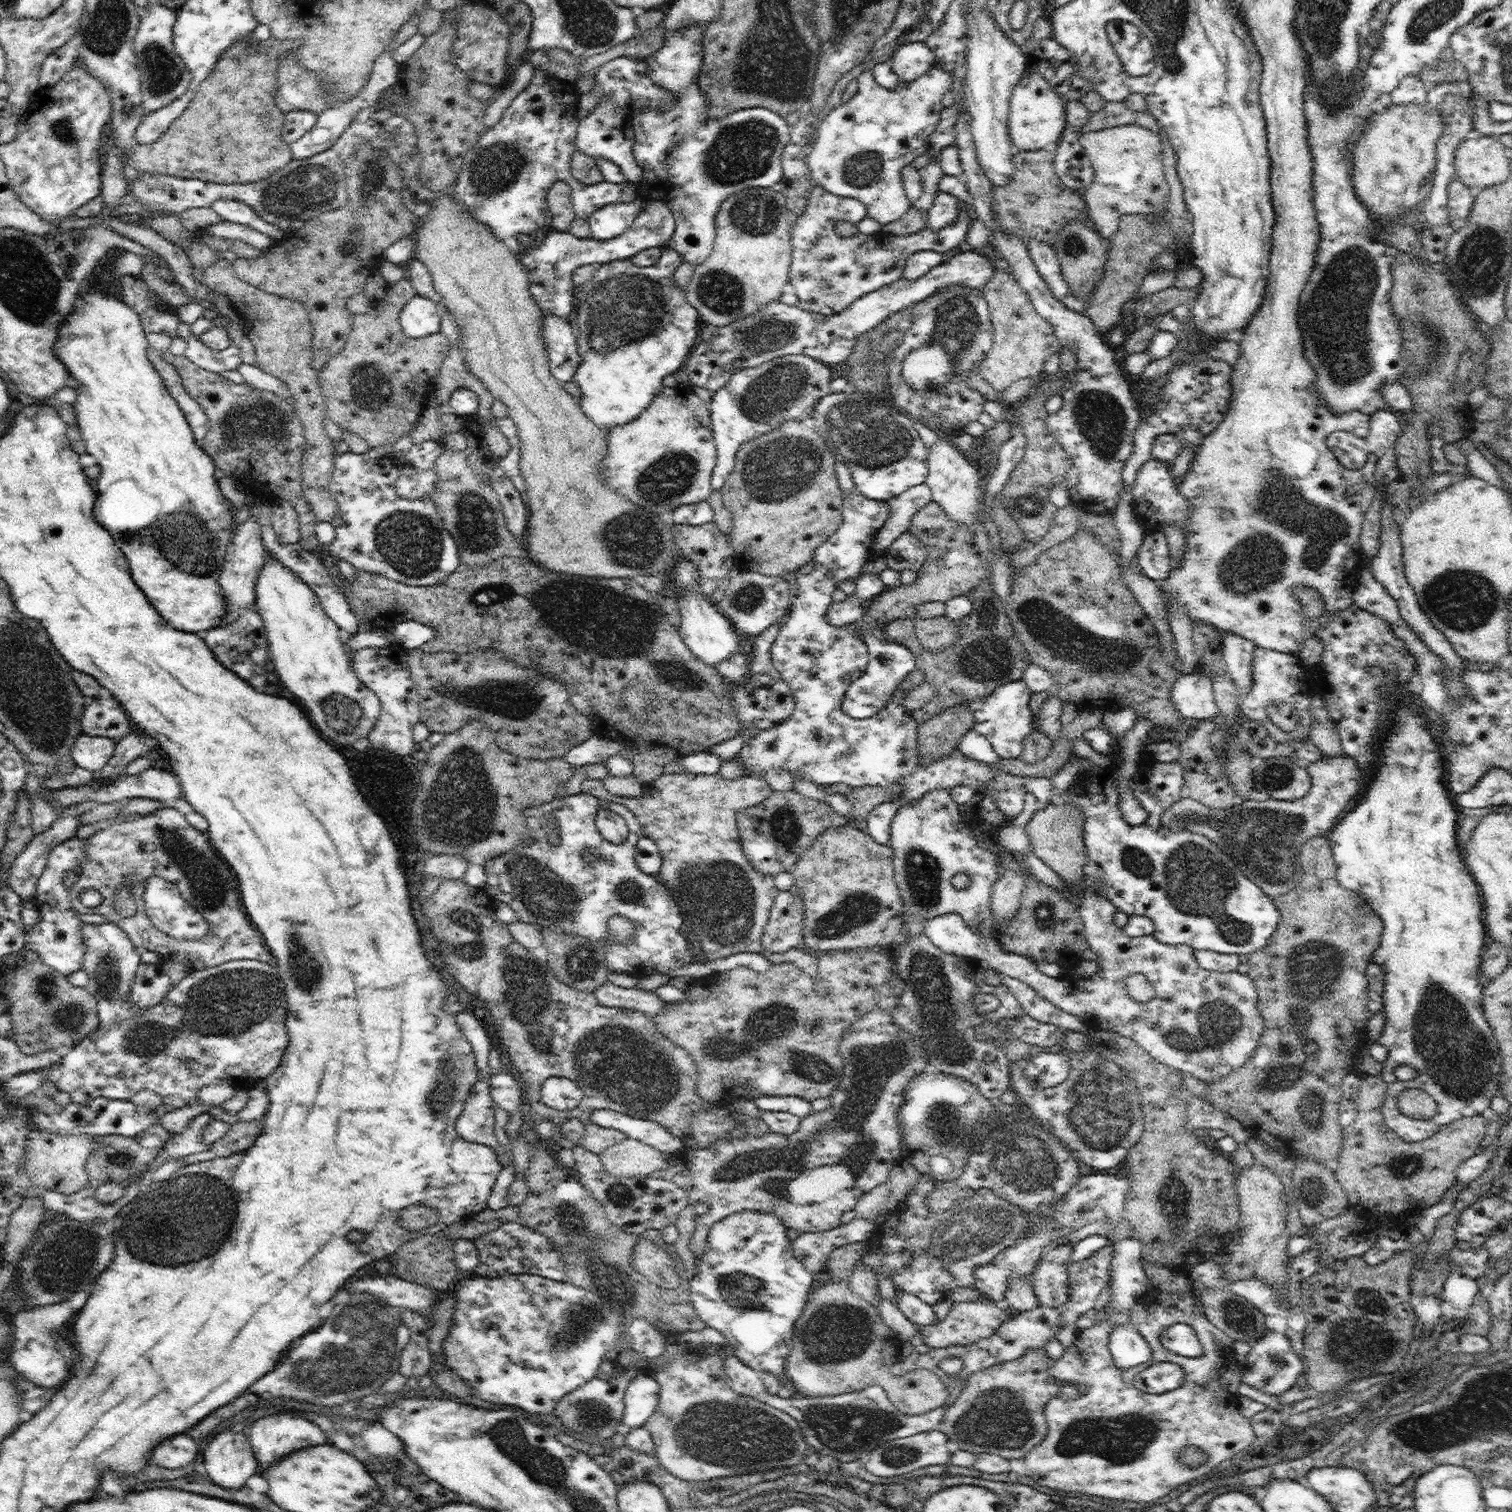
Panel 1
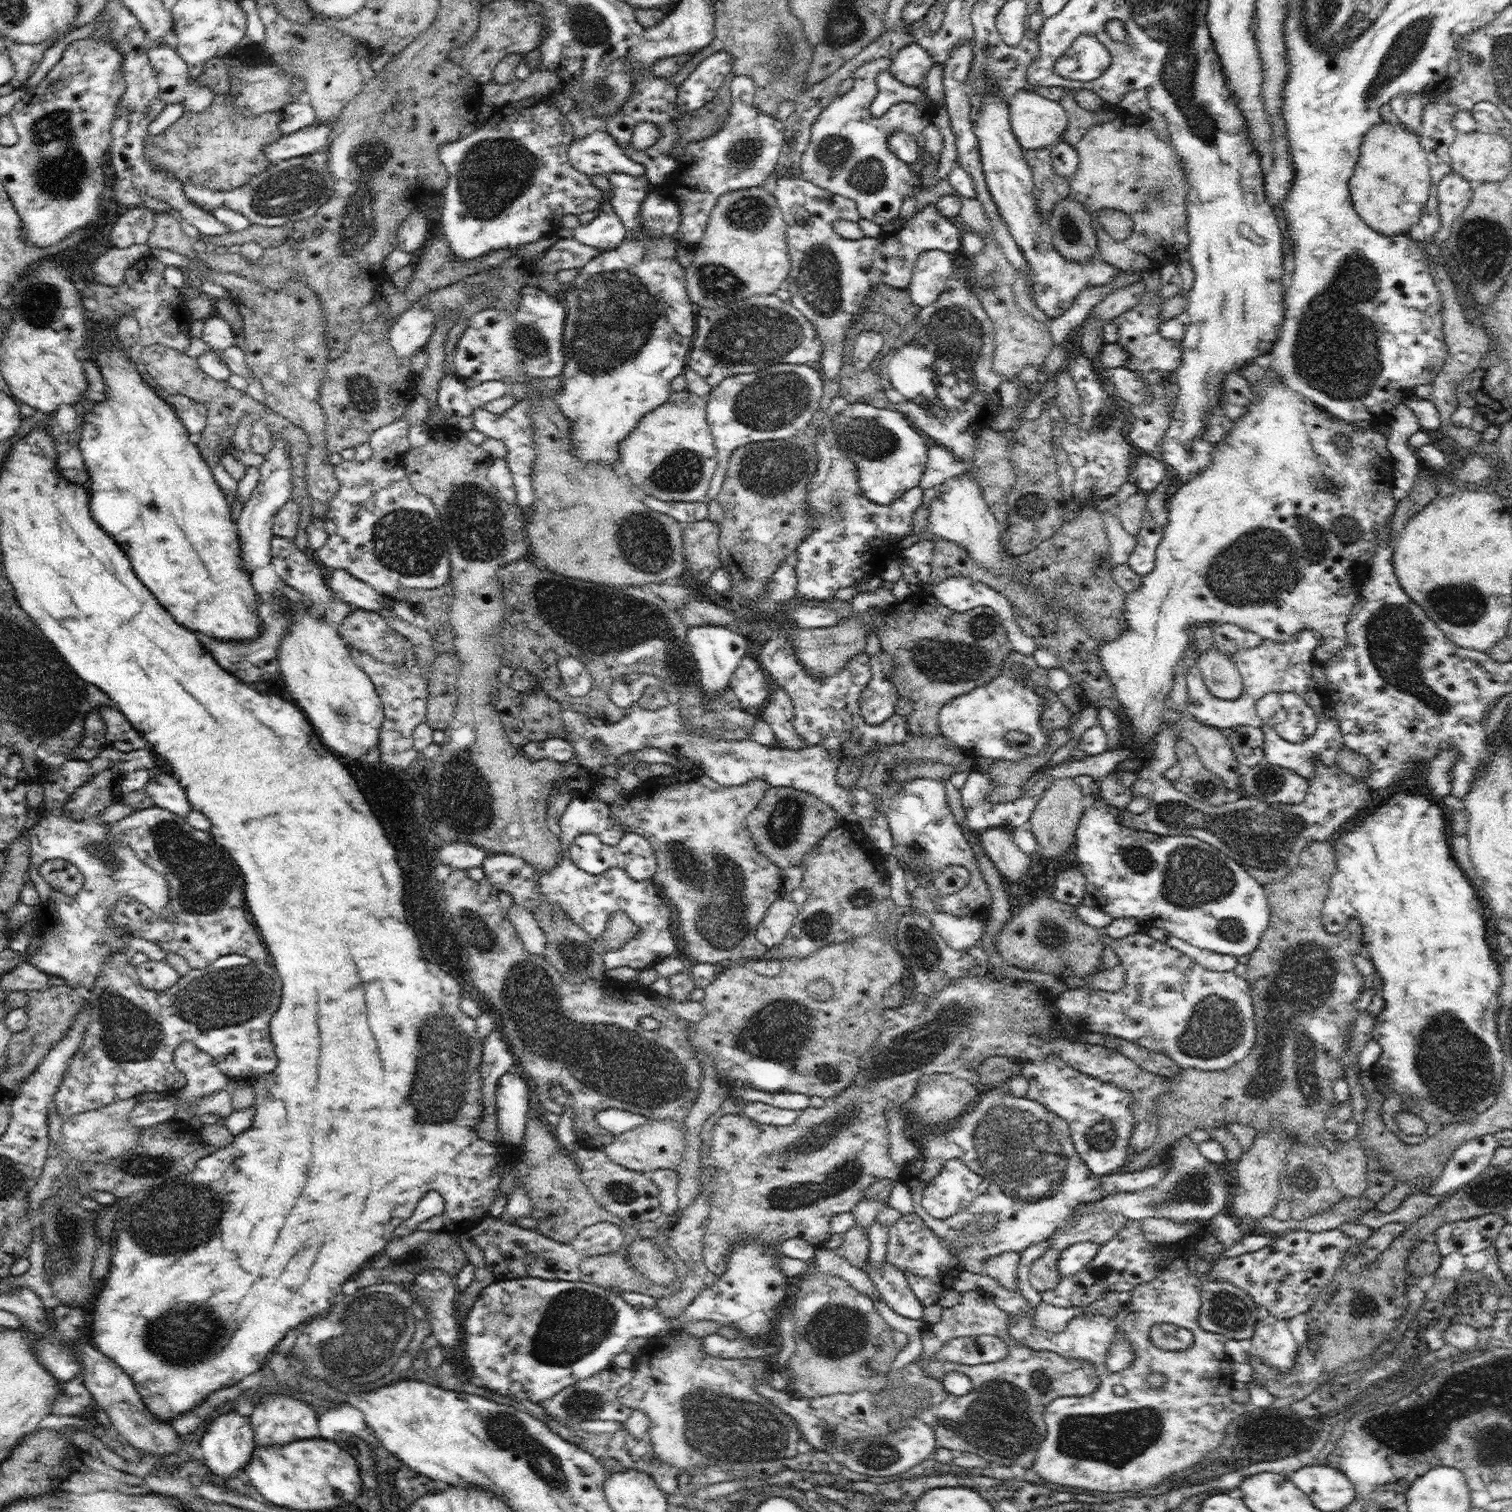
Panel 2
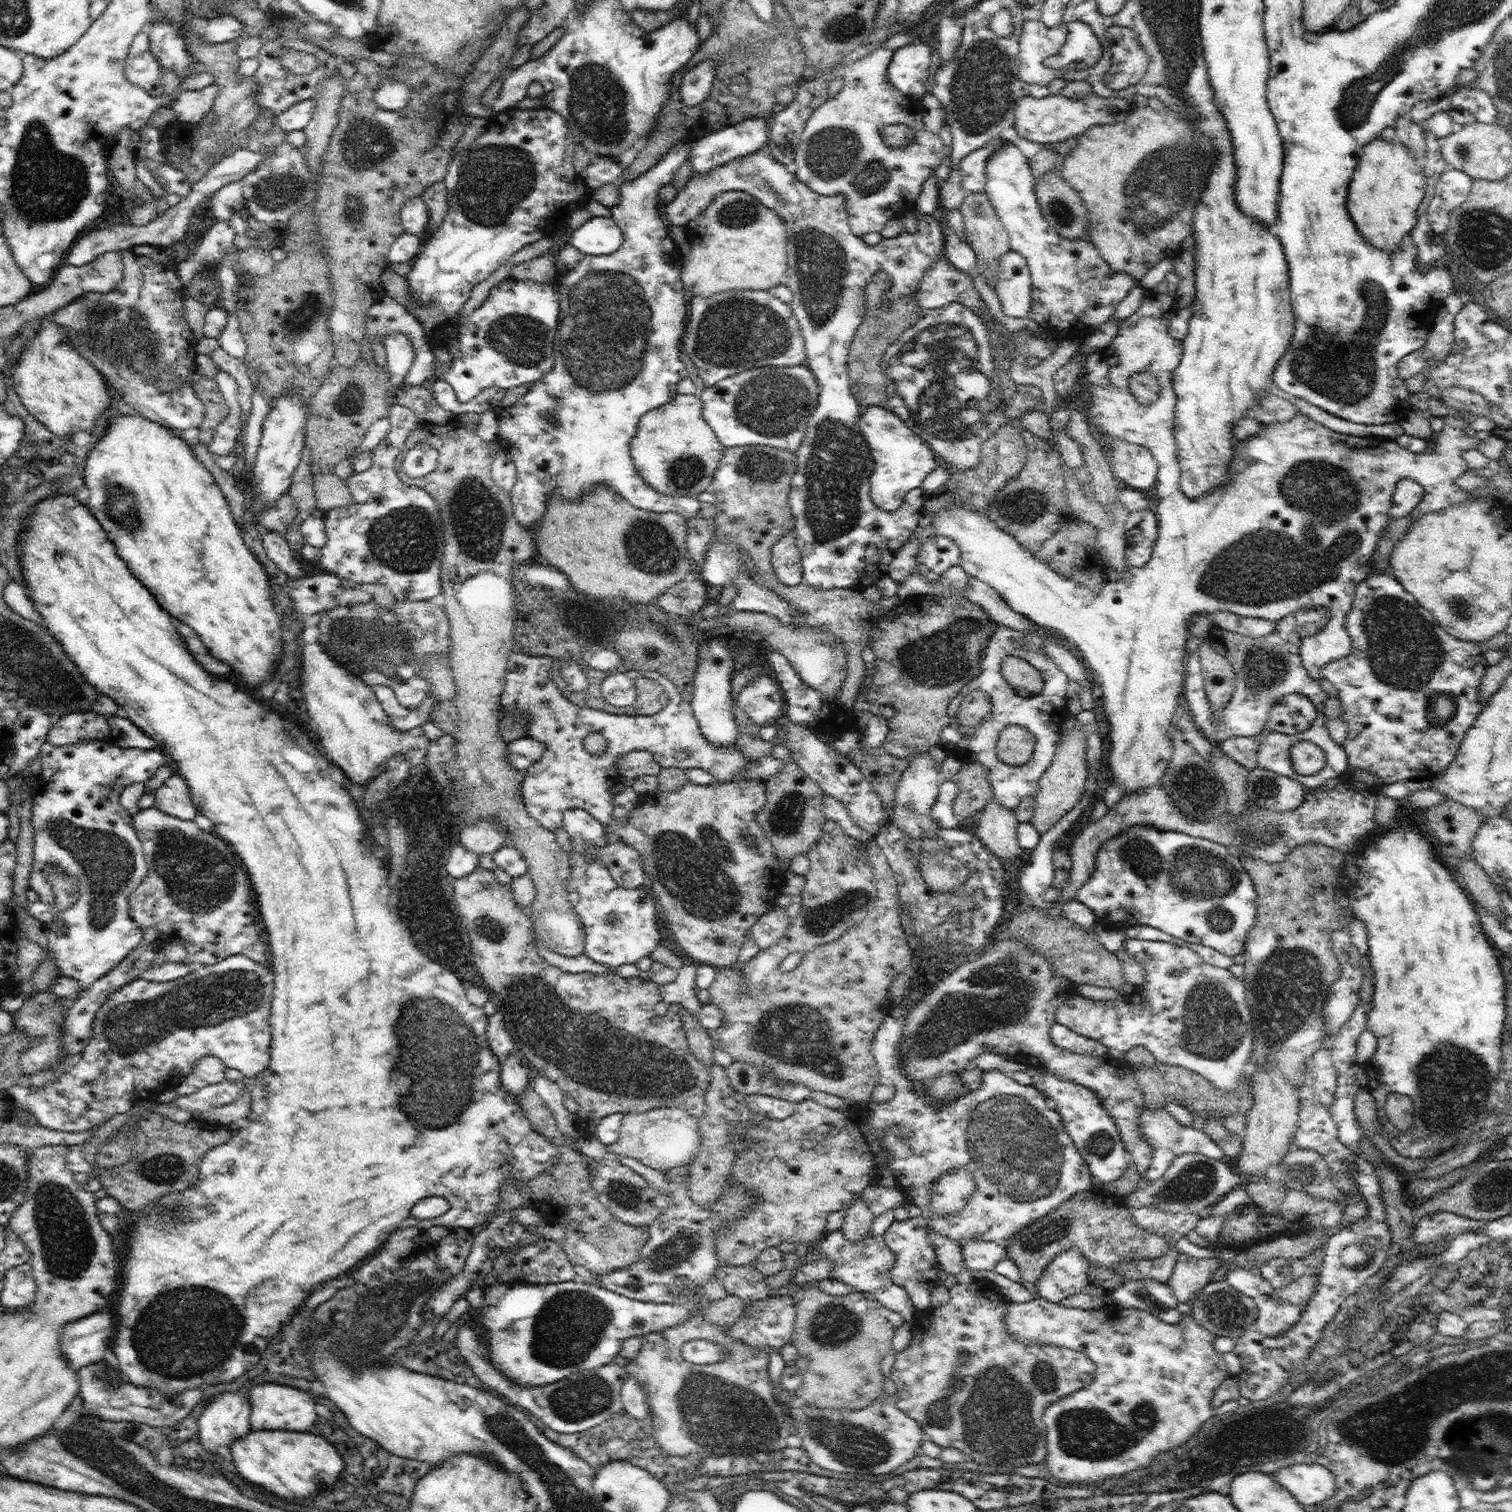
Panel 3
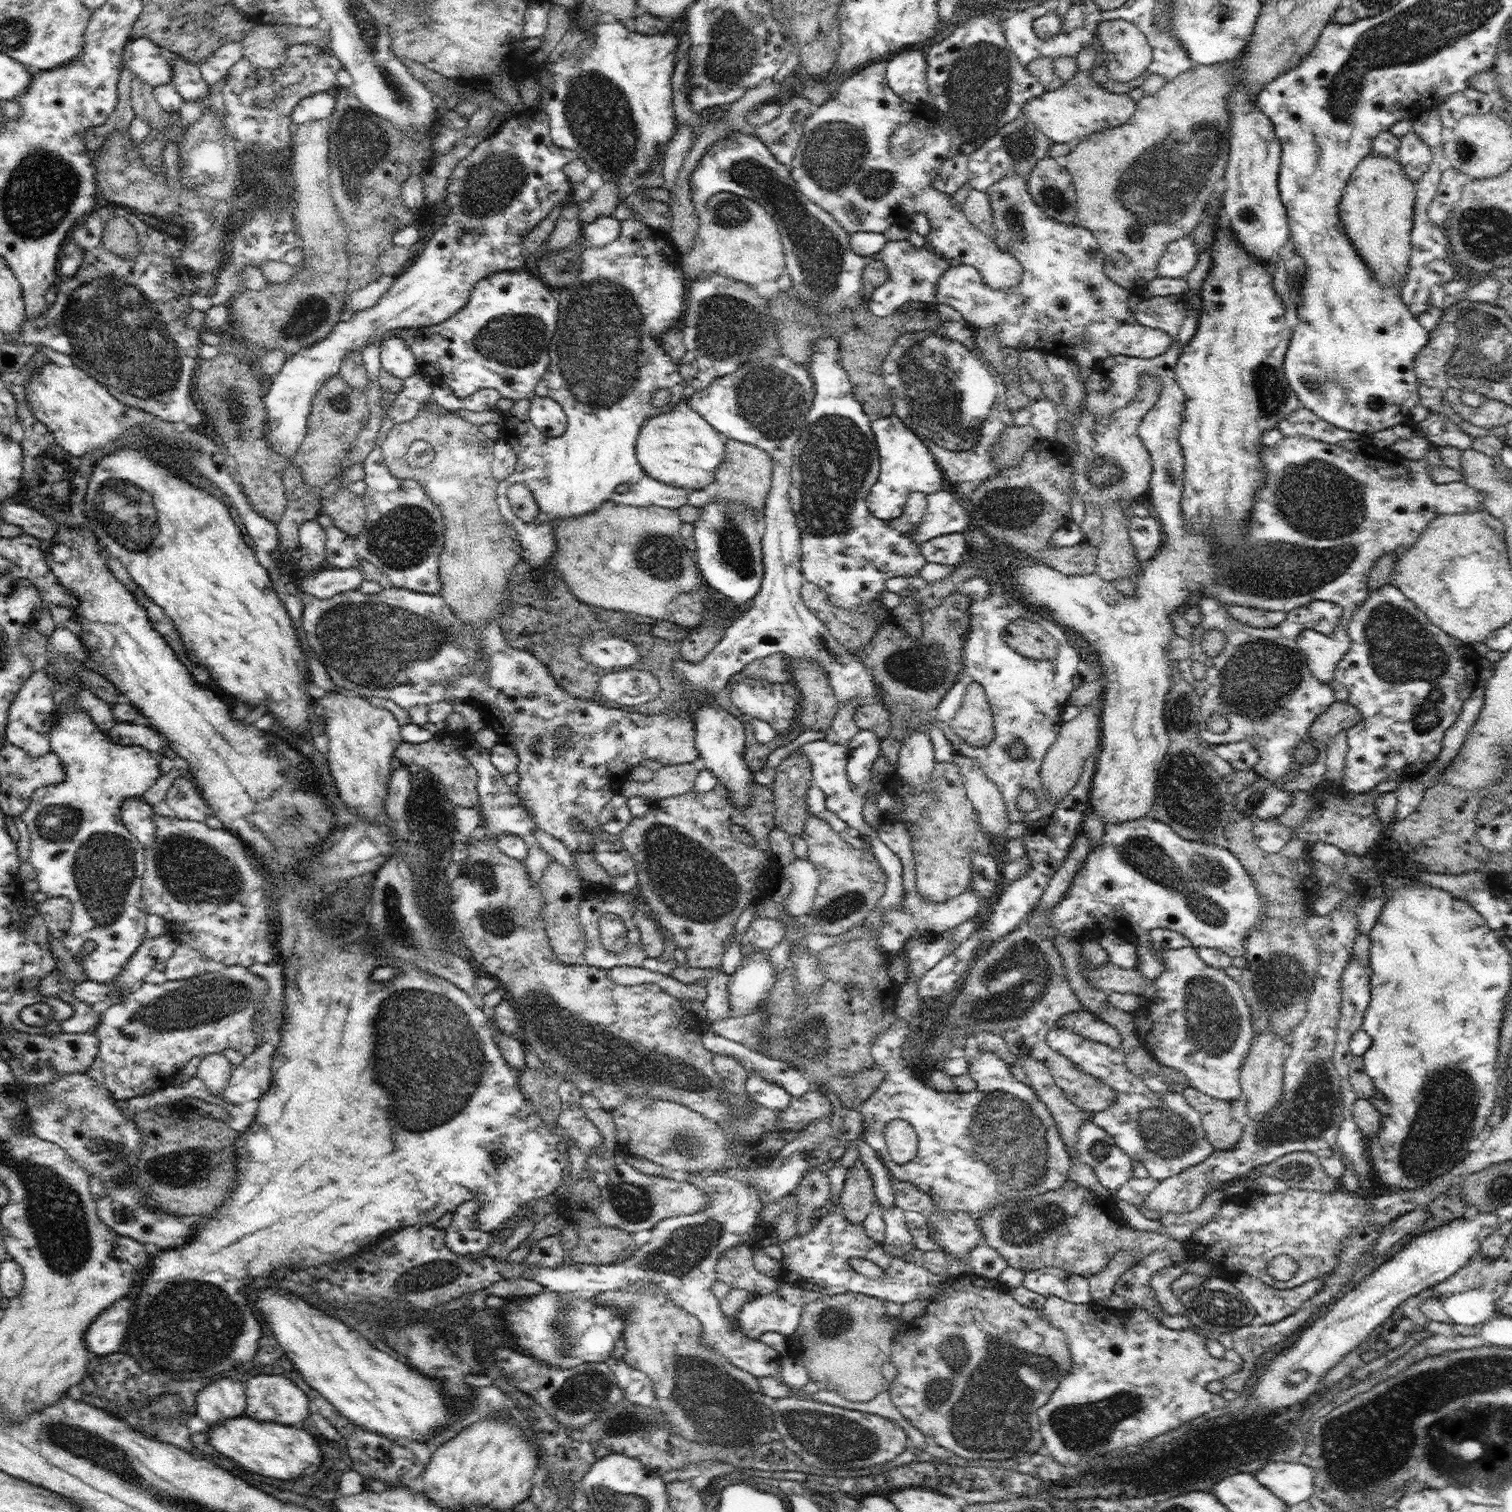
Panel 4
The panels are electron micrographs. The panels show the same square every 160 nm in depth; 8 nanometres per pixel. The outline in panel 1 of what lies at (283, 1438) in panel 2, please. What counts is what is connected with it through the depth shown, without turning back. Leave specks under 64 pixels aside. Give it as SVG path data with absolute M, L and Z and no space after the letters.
M274 1414L260 1418L255 1422L247 1433L250 1444L252 1445L253 1453L259 1468L268 1468L280 1460L284 1460L288 1454L292 1454L294 1450L306 1448L306 1446L320 1446L326 1442L327 1436L318 1425L312 1424L306 1418L298 1418L292 1414Z

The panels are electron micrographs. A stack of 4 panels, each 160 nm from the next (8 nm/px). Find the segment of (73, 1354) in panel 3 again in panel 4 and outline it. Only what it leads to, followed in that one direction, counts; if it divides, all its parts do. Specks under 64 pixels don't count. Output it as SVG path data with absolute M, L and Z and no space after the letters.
M131 1293L112 1303L86 1329L85 1343L92 1355L112 1354L126 1341L124 1338L132 1320L134 1298L134 1293Z

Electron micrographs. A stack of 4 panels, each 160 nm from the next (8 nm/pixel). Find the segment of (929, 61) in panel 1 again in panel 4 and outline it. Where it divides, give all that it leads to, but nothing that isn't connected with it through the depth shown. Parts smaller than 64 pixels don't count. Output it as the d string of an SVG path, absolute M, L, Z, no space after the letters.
M917 47L902 51L887 62L886 82L904 101L927 102L929 98L927 67L926 54Z

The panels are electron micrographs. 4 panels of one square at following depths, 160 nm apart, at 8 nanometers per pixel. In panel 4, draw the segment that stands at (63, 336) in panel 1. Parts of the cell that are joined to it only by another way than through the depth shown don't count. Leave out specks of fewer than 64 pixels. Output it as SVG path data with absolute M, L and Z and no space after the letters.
M124 446L108 453L92 469L87 486L85 516L94 524L93 532L113 559L122 562L143 591L172 618L186 652L198 664L206 664L216 686L250 704L266 704L272 716L292 730L306 734L312 696L306 682L310 678L306 654L296 638L290 615L270 582L268 572L248 548L221 498L176 476L168 465L146 454L141 446Z

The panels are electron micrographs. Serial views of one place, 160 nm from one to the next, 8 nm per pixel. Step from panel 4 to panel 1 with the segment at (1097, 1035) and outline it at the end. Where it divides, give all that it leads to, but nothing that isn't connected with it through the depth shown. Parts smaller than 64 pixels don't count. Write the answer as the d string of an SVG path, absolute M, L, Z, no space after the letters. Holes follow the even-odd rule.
M1087 882L1086 886L1088 886L1086 897L1076 899L1076 903L1085 926L1085 939L1089 948L1096 953L1100 970L1093 977L1082 980L1077 985L1071 986L1069 982L1061 981L1059 977L1054 978L1040 972L1032 959L1004 950L997 937L983 938L974 932L958 913L946 913L926 920L923 924L924 934L940 950L948 954L986 960L993 970L1028 984L1040 997L1058 1006L1058 1009L1080 1018L1080 1021L1088 1027L1127 1036L1138 1042L1144 1051L1157 1061L1181 1072L1187 1072L1204 1082L1218 1082L1244 1066L1255 1054L1265 1027L1265 1022L1256 1008L1258 994L1252 979L1246 973L1241 974L1237 971L1221 973L1201 968L1195 957L1195 948L1191 946L1164 944L1153 933L1145 934L1143 937L1124 934L1115 923L1115 914L1119 910L1101 892L1101 886L1094 882ZM1136 973L1143 974L1154 986L1155 996L1152 1001L1137 1002L1127 992L1126 979Z

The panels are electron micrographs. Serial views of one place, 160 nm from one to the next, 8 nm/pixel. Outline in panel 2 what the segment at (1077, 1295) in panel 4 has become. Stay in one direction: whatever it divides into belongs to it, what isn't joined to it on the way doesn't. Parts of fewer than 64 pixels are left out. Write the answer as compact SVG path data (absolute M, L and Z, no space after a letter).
M1082 1241L1065 1248L1058 1259L1058 1274L1062 1277L1072 1276L1084 1270L1086 1264L1098 1254L1101 1246L1092 1241Z

